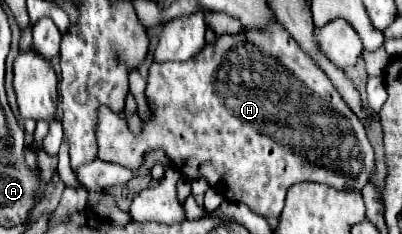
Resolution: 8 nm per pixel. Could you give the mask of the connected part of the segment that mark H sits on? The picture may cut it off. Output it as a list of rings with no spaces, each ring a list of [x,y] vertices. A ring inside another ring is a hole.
[[[272,20],[272,28],[268,28],[268,32],[240,32],[240,34],[222,34],[216,38],[214,44],[206,44],[204,50],[200,52],[200,56],[194,56],[192,60],[186,62],[154,62],[150,66],[150,78],[148,78],[148,86],[146,86],[146,96],[150,100],[154,118],[144,124],[144,130],[140,136],[134,136],[126,122],[110,112],[108,108],[100,108],[98,114],[98,158],[100,160],[108,160],[114,164],[122,164],[128,168],[138,168],[142,164],[142,156],[146,150],[154,150],[154,148],[164,148],[166,154],[170,156],[172,164],[176,170],[182,170],[182,174],[186,178],[194,176],[202,176],[208,180],[208,184],[218,190],[228,202],[244,202],[248,204],[258,216],[264,218],[278,218],[282,214],[284,208],[284,198],[286,198],[286,190],[292,184],[298,182],[324,182],[328,186],[334,186],[338,190],[362,190],[362,186],[368,182],[368,178],[374,172],[374,150],[366,138],[366,130],[362,126],[362,122],[358,120],[358,116],[348,108],[348,104],[344,102],[344,98],[340,96],[340,92],[336,92],[336,86],[332,84],[332,80],[328,80],[328,76],[320,70],[320,66],[316,62],[310,60],[310,56],[296,44],[296,40],[292,40],[292,36],[288,36],[288,32],[284,32],[284,26],[276,20]]]

